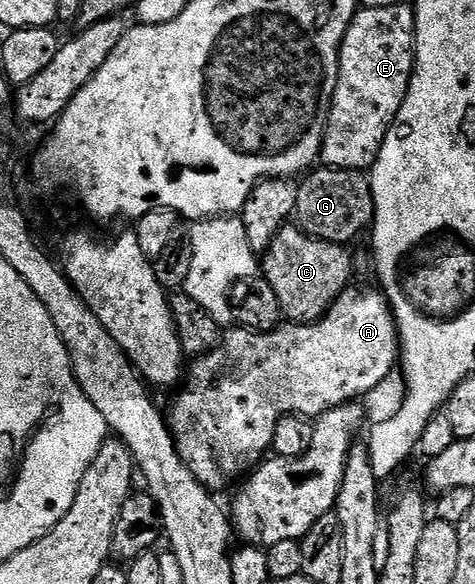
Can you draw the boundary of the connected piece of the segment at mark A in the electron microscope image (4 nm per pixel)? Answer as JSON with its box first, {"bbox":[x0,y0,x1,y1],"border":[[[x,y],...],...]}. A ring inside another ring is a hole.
{"bbox":[169,288,401,491],"border":[[[355,288],[346,289],[331,304],[326,317],[317,322],[309,325],[284,323],[268,333],[231,327],[222,334],[216,349],[190,362],[183,393],[176,395],[171,413],[169,409],[169,424],[185,467],[193,471],[204,487],[218,491],[226,487],[227,477],[254,470],[268,456],[277,423],[281,423],[283,417],[298,415],[304,419],[318,419],[333,407],[363,399],[359,397],[373,392],[394,369],[396,372],[401,350],[399,328],[391,314],[391,304],[382,292],[366,293]]]}

